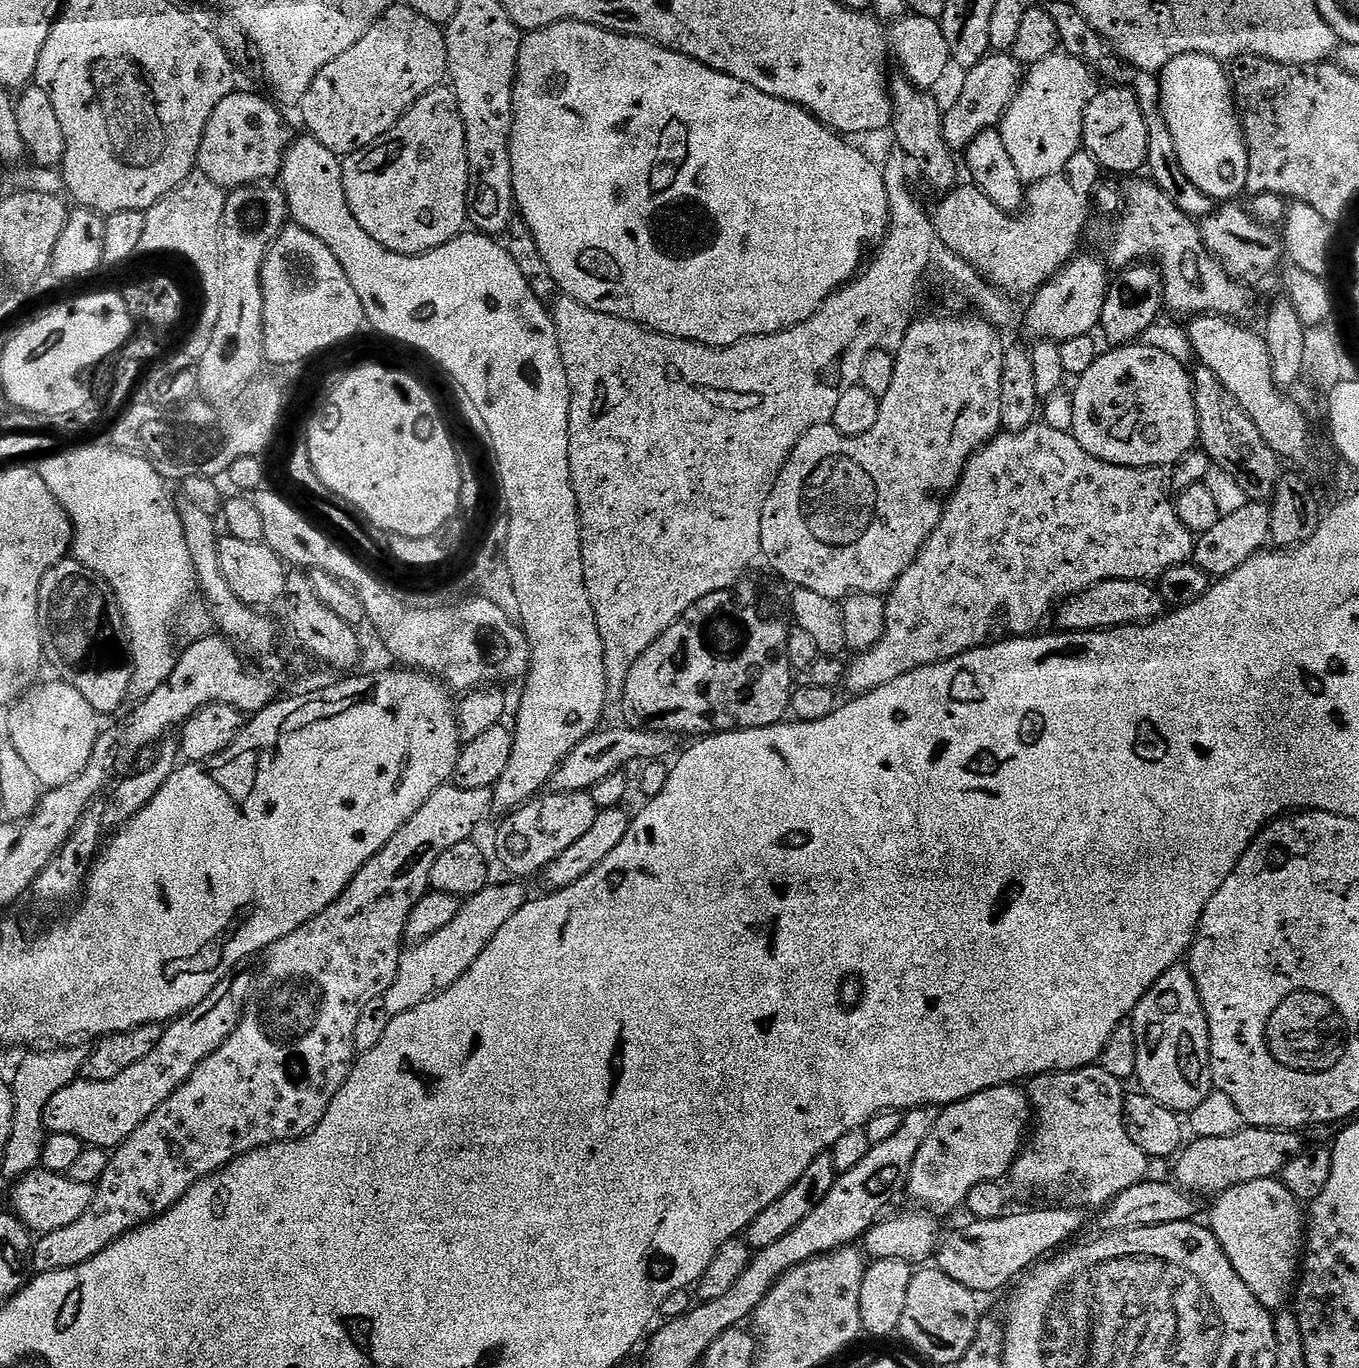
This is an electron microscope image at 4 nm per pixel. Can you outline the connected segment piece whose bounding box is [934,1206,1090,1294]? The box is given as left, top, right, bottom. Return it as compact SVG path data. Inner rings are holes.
M1075 1206L1052 1207L1056 1208L1032 1208L1029 1212L1016 1212L1013 1216L999 1216L996 1220L968 1222L965 1228L960 1228L949 1236L947 1233L941 1239L934 1257L935 1267L950 1274L954 1282L962 1282L962 1286L977 1294L996 1292L1008 1283L1011 1285L1037 1262L1063 1249L1071 1241L1068 1239L1078 1235L1087 1224L1089 1227L1089 1209Z

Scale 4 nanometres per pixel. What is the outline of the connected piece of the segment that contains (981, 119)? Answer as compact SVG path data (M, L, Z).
M989 54L982 62L963 73L964 81L960 84L960 93L952 105L943 109L942 130L956 150L966 150L988 128L996 128L1008 112L1008 107L1020 89L1020 83L1026 75L1025 65L1011 54Z

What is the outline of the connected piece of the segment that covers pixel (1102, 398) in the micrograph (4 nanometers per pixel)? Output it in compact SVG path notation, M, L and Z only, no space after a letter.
M1140 342L1108 351L1097 355L1094 366L1075 381L1070 428L1076 441L1091 456L1127 468L1175 465L1198 444L1189 369Z

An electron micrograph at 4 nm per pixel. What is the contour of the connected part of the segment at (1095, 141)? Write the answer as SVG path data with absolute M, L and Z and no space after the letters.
M1104 86L1086 106L1082 122L1082 148L1089 152L1105 173L1136 172L1148 162L1146 154L1146 118L1138 106L1135 91L1128 86Z

